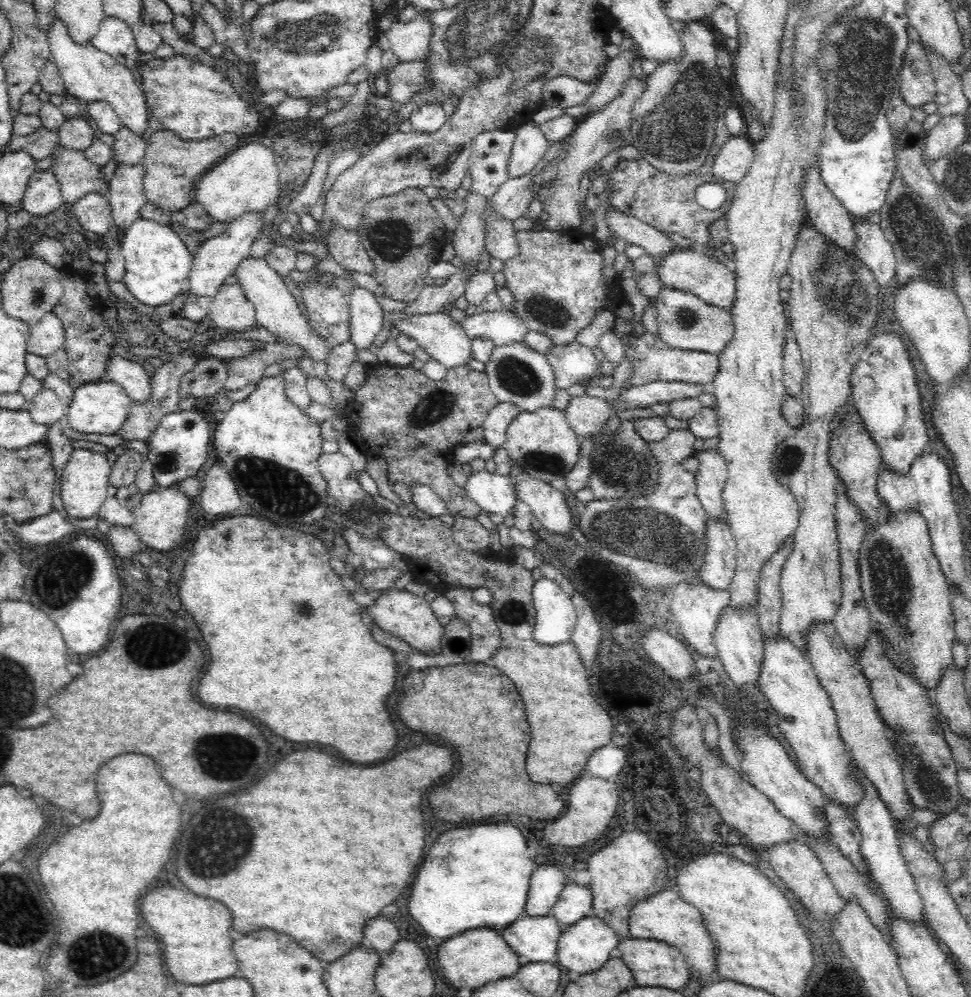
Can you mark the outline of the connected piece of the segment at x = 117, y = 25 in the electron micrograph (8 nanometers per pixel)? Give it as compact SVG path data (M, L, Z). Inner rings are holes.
M107 16L90 42L132 70L137 81L140 79L140 74L134 69L140 53L132 29L125 21Z

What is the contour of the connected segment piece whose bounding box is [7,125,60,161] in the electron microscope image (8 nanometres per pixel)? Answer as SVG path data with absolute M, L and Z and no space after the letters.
M43 125L39 130L28 136L12 136L7 152L25 150L34 160L44 160L46 156L53 154L53 150L60 146L59 130L46 129Z

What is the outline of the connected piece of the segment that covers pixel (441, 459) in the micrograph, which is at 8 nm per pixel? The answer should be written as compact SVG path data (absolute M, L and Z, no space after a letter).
M378 362L366 368L365 384L354 392L352 401L345 407L345 413L349 420L349 437L368 458L368 464L372 464L372 460L384 460L387 480L404 482L406 486L425 484L446 501L450 512L463 517L476 517L482 510L468 498L464 487L452 479L452 460L456 460L452 450L458 445L485 442L483 422L488 411L498 404L490 391L486 373L471 370L464 365L456 366L447 370L444 379L436 381L415 369L411 363L391 366Z

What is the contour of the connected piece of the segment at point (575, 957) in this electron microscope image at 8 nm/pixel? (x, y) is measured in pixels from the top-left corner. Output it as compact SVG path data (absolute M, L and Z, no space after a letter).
M592 914L588 917L580 918L576 924L566 927L560 932L557 944L558 966L568 968L570 972L578 974L588 974L604 966L610 960L610 952L618 947L619 939L617 932L612 930L603 920Z

